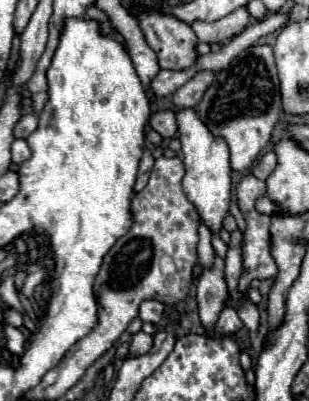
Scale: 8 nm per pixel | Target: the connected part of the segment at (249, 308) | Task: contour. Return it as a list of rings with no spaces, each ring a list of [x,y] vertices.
[[[243,302],[241,308],[237,308],[243,324],[247,326],[249,332],[257,332],[259,330],[259,312],[257,312],[257,306],[253,302]]]

